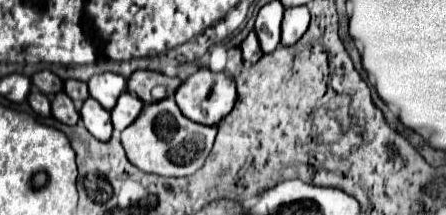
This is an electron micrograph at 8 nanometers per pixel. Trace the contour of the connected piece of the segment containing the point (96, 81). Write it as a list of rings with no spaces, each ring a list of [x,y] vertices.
[[[101,73],[89,77],[87,85],[89,85],[89,95],[109,111],[113,109],[113,101],[117,101],[119,93],[125,91],[125,77],[117,73]]]

